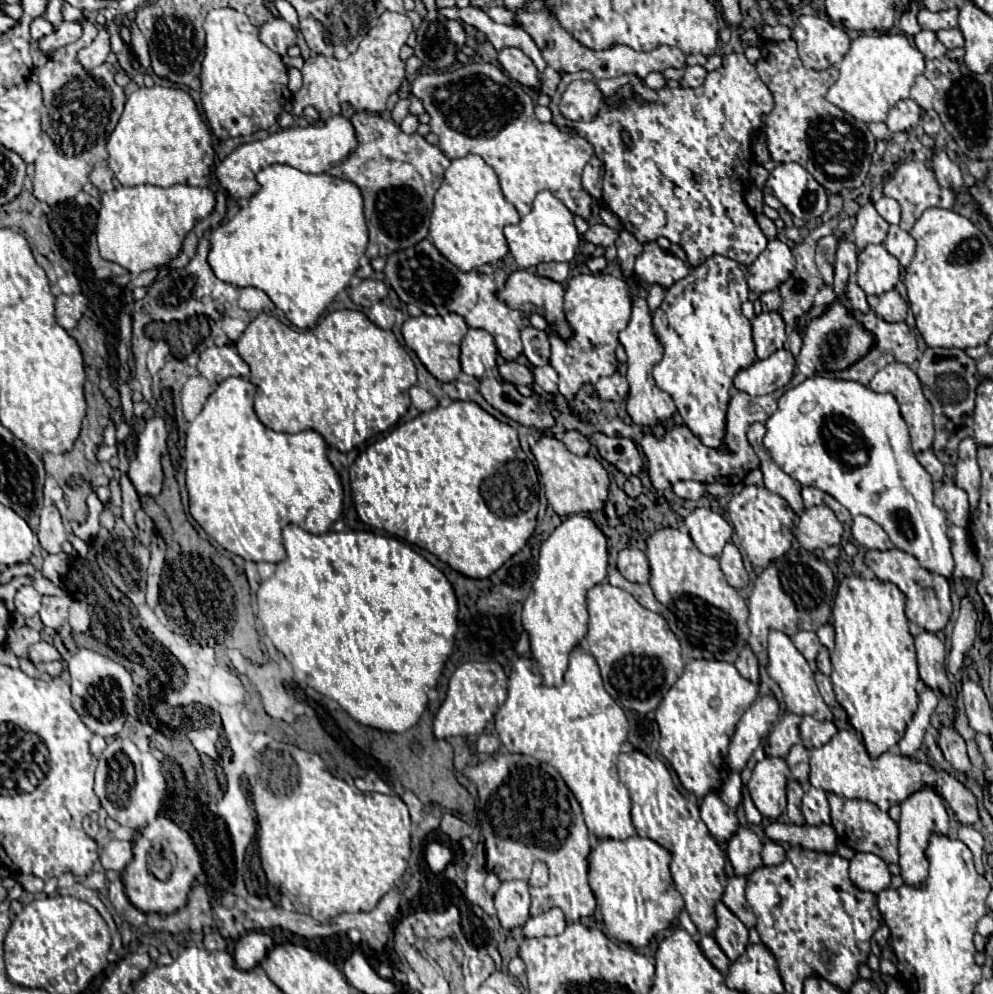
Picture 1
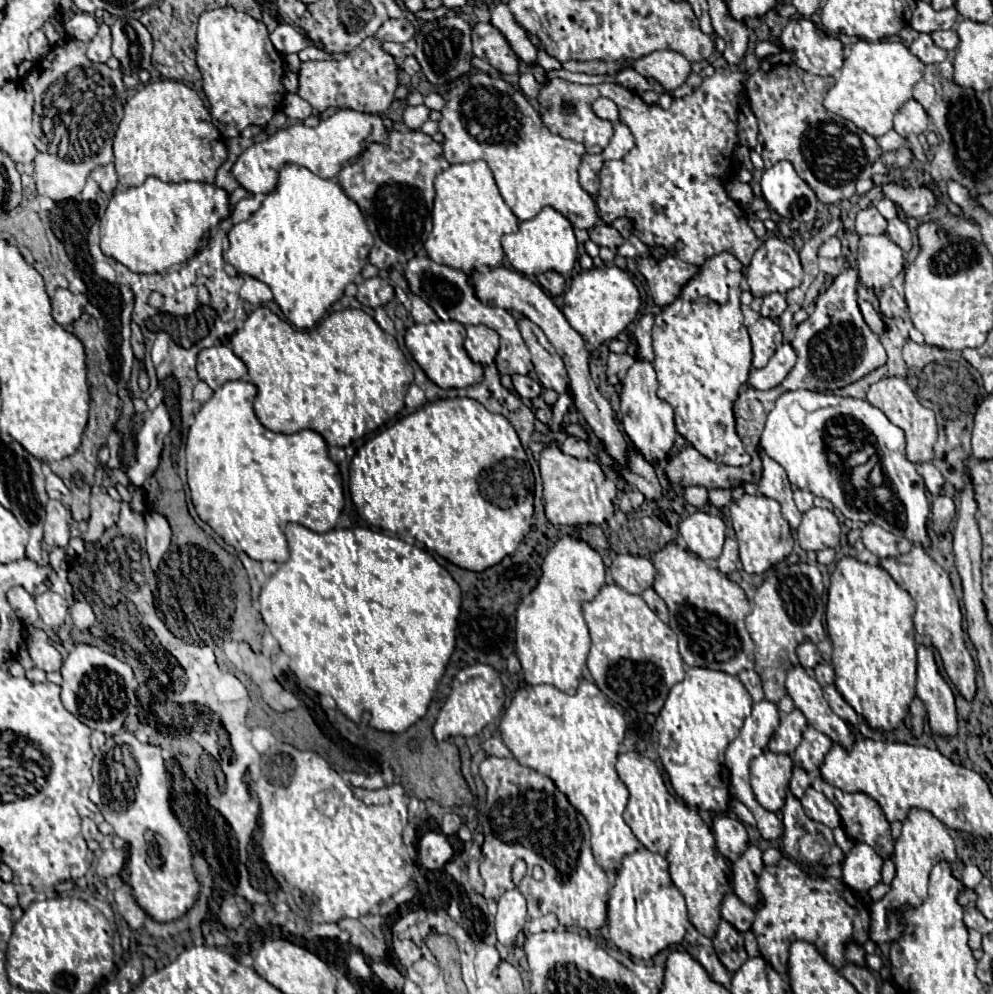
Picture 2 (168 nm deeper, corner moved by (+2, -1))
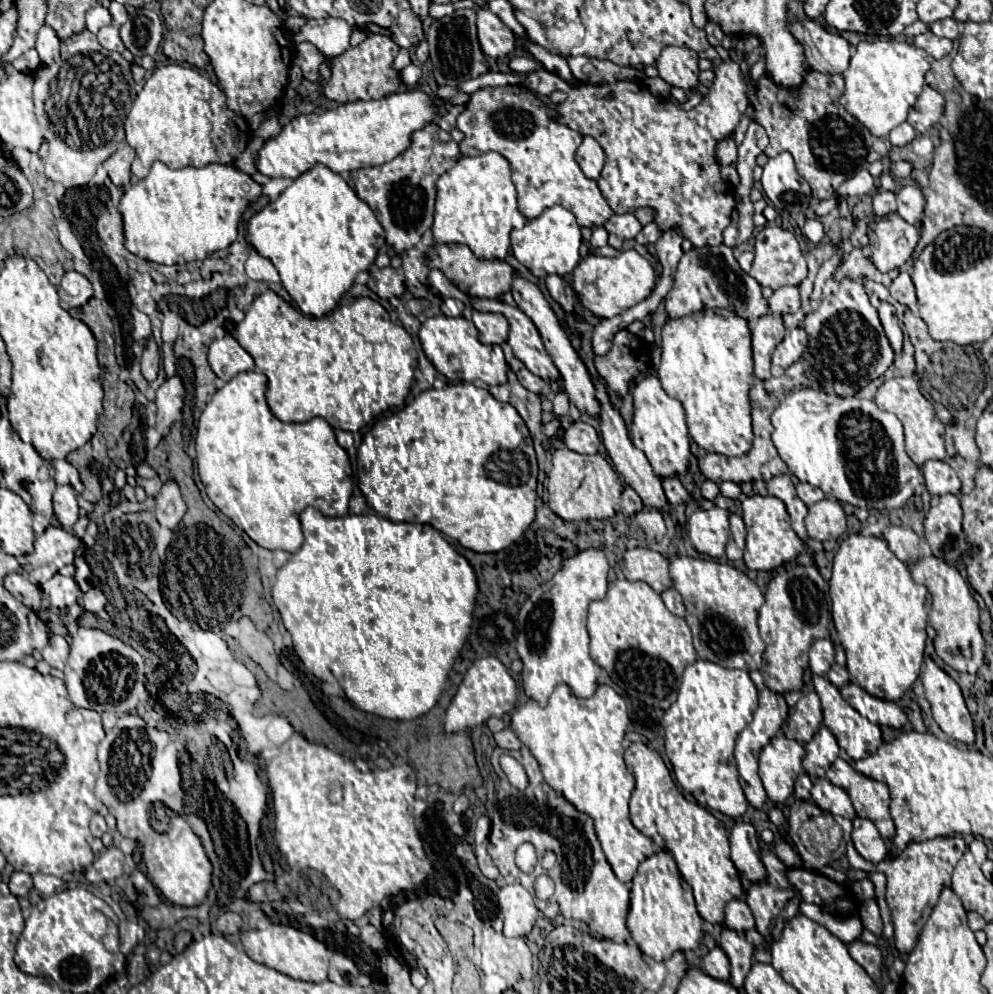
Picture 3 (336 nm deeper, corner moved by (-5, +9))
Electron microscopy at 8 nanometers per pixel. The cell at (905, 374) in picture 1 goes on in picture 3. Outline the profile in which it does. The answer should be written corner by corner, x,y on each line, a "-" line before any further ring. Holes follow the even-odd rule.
891,378
891,380
887,380
877,390
875,402
881,410
893,412
901,420
901,424
905,428
905,450
917,466
923,466
927,460
943,460
945,458
943,422
939,422
935,418
933,404
919,392
919,384
915,378

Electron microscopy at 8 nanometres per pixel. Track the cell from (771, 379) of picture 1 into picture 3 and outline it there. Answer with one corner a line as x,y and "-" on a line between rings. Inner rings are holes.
803,328
789,330
783,338
783,342
773,352
773,364
781,368
789,368
793,362
797,362
807,348
807,334

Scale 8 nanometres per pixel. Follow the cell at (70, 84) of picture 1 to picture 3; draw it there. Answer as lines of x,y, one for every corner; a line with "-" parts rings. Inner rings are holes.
83,30
81,34
71,36
69,40
65,40
65,42
61,44
61,62
59,62
57,68
47,68
47,70
41,68
41,70
35,72
35,76
37,76
37,80
35,80
35,84
33,84
33,104
35,104
37,120
39,120
41,128
43,128
43,136
45,136
45,140
49,142
49,154
47,154
47,160
45,160
45,174
47,174
49,180
63,184
65,188
85,186
85,184
95,176
97,166
103,164
103,162
105,162
105,160
107,160
107,158
109,158
109,156
121,146
121,142
125,140
123,122
125,122
125,118
127,118
129,112
125,112
123,106
131,106
131,102
133,102
133,100
131,100
131,82
133,82
133,76
131,76
131,64
129,64
119,52
105,50
105,48
97,42
97,36
95,36
95,34
91,34
89,30

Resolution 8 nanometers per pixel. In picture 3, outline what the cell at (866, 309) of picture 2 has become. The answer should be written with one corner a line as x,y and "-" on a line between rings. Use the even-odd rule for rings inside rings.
881,302
879,304
879,318
881,318
881,324
885,328
885,334
893,346
895,354
899,354
903,348
903,332
901,332
899,320
895,316
895,308
889,302

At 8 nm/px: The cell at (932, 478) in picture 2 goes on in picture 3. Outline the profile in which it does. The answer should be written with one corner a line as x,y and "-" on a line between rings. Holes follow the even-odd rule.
929,460
923,464
923,476
925,486
931,496
943,496
943,494
959,494
961,482
955,474
955,470
941,460

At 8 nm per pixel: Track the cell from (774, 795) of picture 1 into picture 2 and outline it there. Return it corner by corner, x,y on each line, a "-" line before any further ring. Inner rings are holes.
762,752
750,764
750,786
760,806
778,812
784,806
788,782
792,776
792,760
788,754

